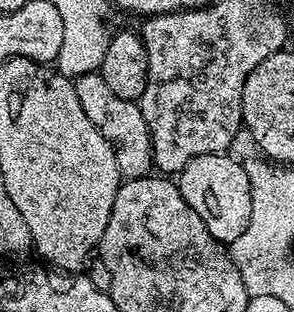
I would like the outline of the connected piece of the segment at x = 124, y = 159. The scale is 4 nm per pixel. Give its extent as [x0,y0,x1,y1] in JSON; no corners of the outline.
[73,71,154,180]

